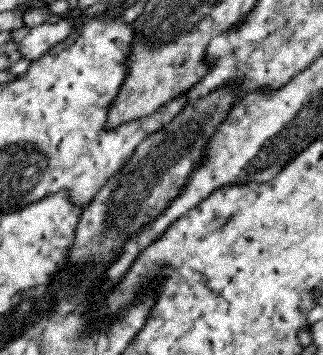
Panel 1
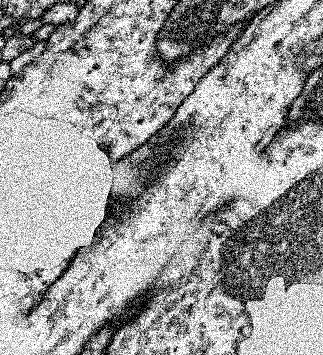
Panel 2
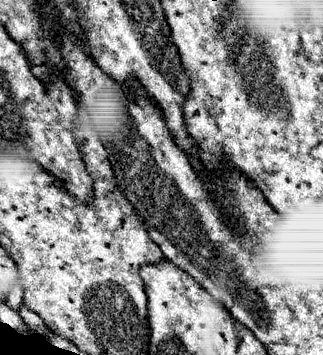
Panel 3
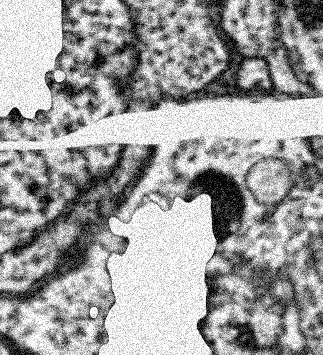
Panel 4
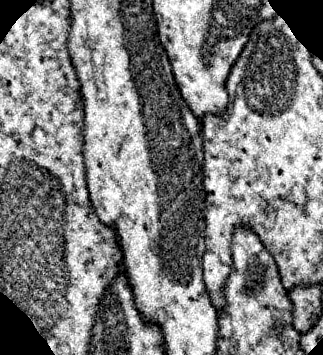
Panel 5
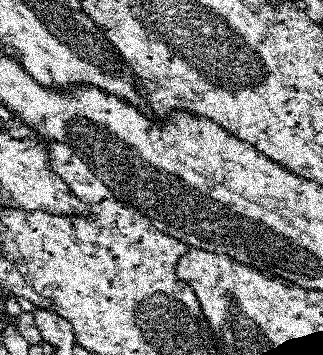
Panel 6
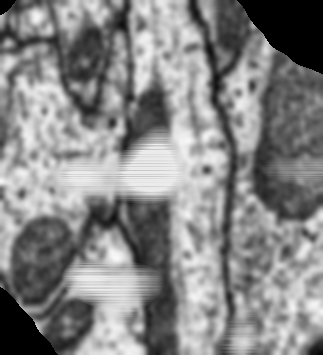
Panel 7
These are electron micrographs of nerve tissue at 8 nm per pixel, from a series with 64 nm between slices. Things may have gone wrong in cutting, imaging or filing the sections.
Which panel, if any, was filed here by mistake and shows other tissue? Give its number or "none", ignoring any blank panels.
4

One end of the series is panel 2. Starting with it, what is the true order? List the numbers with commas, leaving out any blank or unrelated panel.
2, 7, 5, 6, 3, 1

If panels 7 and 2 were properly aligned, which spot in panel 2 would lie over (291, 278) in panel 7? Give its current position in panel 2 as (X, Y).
(193, 339)

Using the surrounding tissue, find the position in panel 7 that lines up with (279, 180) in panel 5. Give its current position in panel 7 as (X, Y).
(45, 159)

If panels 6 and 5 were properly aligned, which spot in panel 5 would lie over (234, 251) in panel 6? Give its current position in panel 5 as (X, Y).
(168, 74)

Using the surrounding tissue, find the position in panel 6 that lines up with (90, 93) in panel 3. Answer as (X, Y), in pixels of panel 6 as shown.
(63, 129)

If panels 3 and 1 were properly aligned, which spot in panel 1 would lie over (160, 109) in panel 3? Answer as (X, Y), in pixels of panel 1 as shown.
(227, 157)

